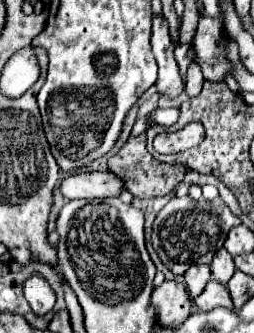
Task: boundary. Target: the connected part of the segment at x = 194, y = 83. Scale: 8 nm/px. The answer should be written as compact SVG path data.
M193 61L193 63L189 65L189 69L187 69L185 93L187 93L189 97L195 97L195 95L201 91L203 83L205 83L205 79L203 79L203 75L201 75L201 69L199 69L199 65Z

